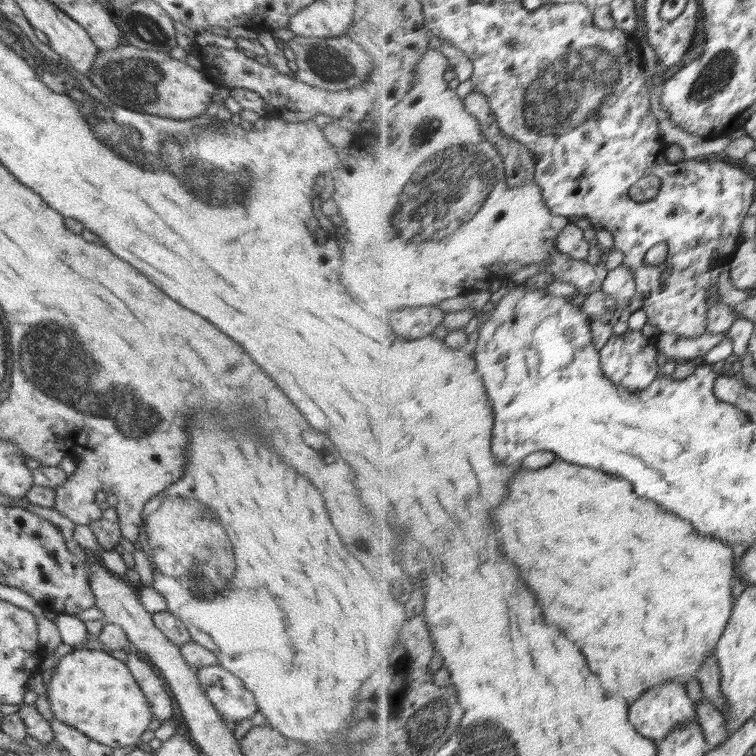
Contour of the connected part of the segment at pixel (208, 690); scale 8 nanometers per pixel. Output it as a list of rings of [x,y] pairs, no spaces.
[[[222,665],[203,666],[196,674],[204,694],[226,722],[237,724],[259,711],[254,695]]]

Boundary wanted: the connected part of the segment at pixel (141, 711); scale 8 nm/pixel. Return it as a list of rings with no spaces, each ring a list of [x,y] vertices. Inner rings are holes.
[[[73,649],[61,656],[53,669],[47,698],[54,717],[78,728],[84,736],[110,748],[137,745],[153,714],[130,669],[110,652],[97,649]]]

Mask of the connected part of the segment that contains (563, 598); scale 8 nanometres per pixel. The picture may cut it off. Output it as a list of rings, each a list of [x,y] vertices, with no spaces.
[[[558,459],[540,470],[526,469],[523,466],[516,473],[516,482],[512,484],[512,496],[508,496],[508,502],[504,502],[500,510],[496,510],[496,524],[500,526],[500,532],[506,534],[504,548],[508,550],[508,554],[516,558],[516,564],[526,564],[520,566],[520,570],[524,570],[524,578],[528,578],[532,590],[540,594],[540,602],[544,602],[548,622],[560,626],[566,634],[572,634],[576,642],[580,642],[580,646],[584,646],[584,654],[588,654],[592,670],[596,670],[596,674],[604,678],[604,684],[618,686],[618,692],[610,692],[612,696],[624,696],[629,704],[635,704],[638,698],[642,698],[651,688],[665,680],[673,678],[676,682],[688,684],[694,678],[699,678],[703,664],[719,648],[735,610],[734,547],[721,538],[700,534],[692,522],[674,512],[668,512],[659,502],[639,496],[631,481],[563,459]]]

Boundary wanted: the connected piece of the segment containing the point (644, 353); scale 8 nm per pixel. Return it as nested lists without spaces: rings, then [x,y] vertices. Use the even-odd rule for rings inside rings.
[[[627,330],[623,335],[612,337],[602,350],[603,369],[618,385],[633,391],[646,390],[659,378],[661,366],[658,365],[658,352],[661,352],[655,338],[644,336],[642,331]]]

